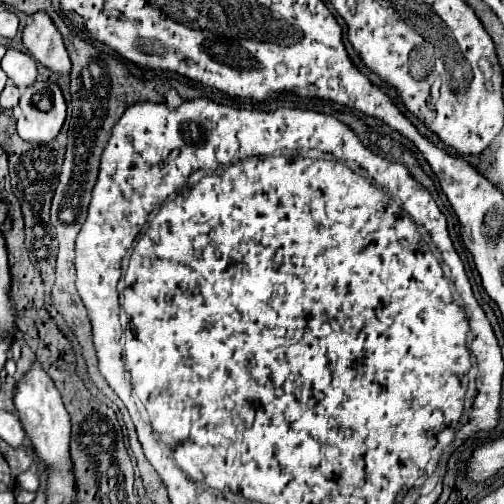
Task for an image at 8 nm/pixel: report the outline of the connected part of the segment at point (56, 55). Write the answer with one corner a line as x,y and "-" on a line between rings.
32,14
22,32
22,42
36,62
60,76
70,76
70,58
66,54
60,32
54,28
48,14

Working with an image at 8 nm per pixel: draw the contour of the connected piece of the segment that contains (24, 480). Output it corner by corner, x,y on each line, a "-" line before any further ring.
32,470
22,473
22,475
18,476
16,480
16,486
18,488
30,492
36,492
37,488
39,488
39,484
39,477

